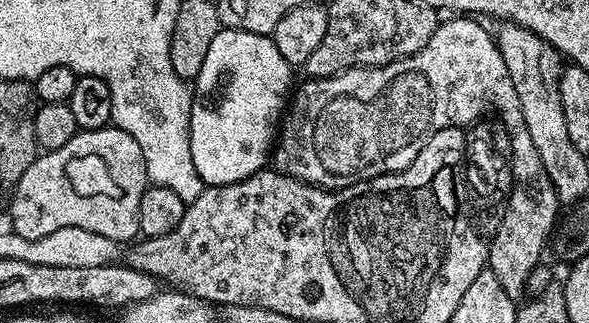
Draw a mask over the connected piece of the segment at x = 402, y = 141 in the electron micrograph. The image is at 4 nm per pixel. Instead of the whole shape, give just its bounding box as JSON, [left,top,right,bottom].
[286,17,562,301]

